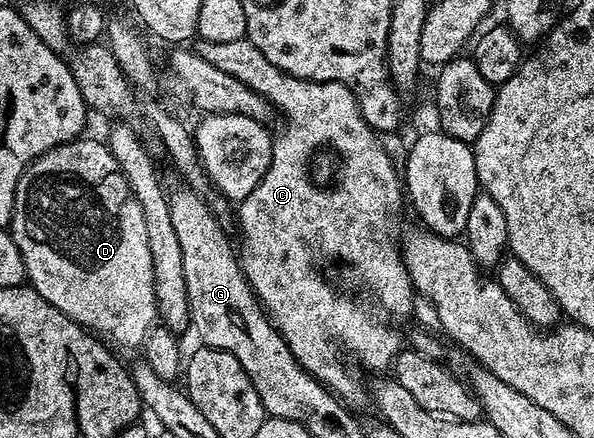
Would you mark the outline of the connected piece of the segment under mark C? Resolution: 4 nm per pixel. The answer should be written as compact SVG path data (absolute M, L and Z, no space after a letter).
M247 37L238 41L206 41L202 38L197 38L194 43L194 50L197 55L201 55L206 61L210 61L210 65L218 65L218 69L222 69L222 73L230 73L230 77L238 77L238 81L242 81L242 85L246 85L250 89L257 91L266 102L272 104L277 112L284 111L284 115L288 118L288 127L284 127L272 140L272 156L270 157L270 169L262 177L262 181L258 181L258 185L254 185L254 189L245 199L239 200L240 215L238 211L238 223L240 219L240 247L238 243L238 258L240 268L243 269L245 277L248 279L248 284L252 286L256 292L257 300L262 304L267 316L272 320L276 330L286 341L286 345L294 353L297 363L312 376L318 383L323 383L341 403L349 408L357 409L365 402L369 402L370 395L364 387L348 372L348 367L344 362L347 359L354 359L361 363L368 371L380 371L376 373L384 373L384 371L393 366L396 358L399 357L402 350L400 344L400 335L388 323L380 323L380 319L376 315L371 315L366 308L360 303L355 303L348 295L343 295L340 291L335 291L330 284L324 280L324 275L316 266L323 259L341 259L344 263L349 263L350 266L356 267L358 274L364 278L364 283L370 290L376 294L376 299L389 311L392 315L408 315L412 311L412 295L414 296L414 286L412 278L408 272L408 266L404 263L404 256L400 253L398 246L398 230L396 231L395 219L400 215L400 206L405 206L406 191L402 186L402 175L392 164L389 148L380 144L380 136L372 130L362 113L360 106L356 100L356 94L346 85L341 83L315 83L309 79L299 79L293 75L288 75L282 69L278 69L278 65L270 65L270 61L266 61L266 57L262 53L262 49L254 46Z

